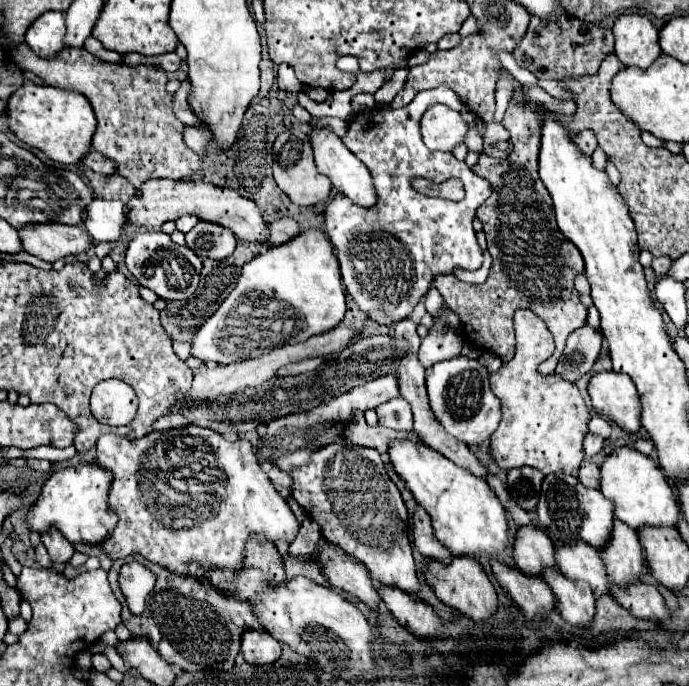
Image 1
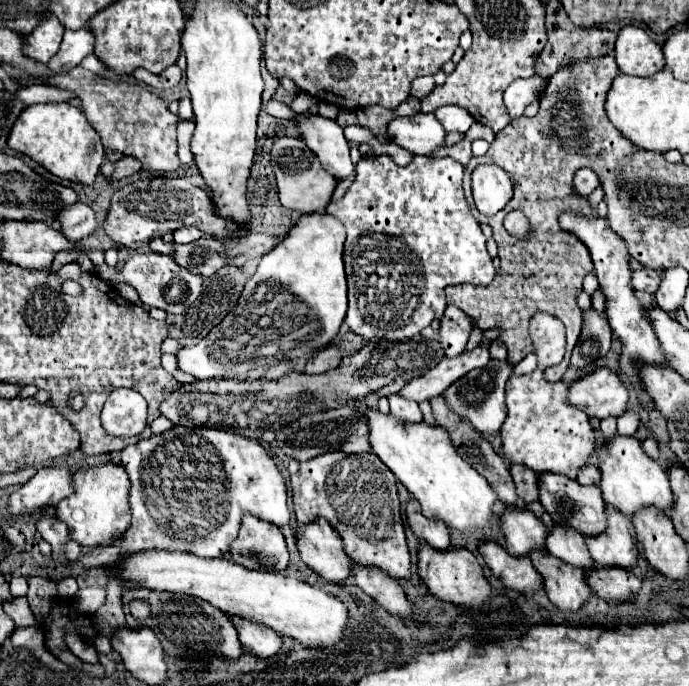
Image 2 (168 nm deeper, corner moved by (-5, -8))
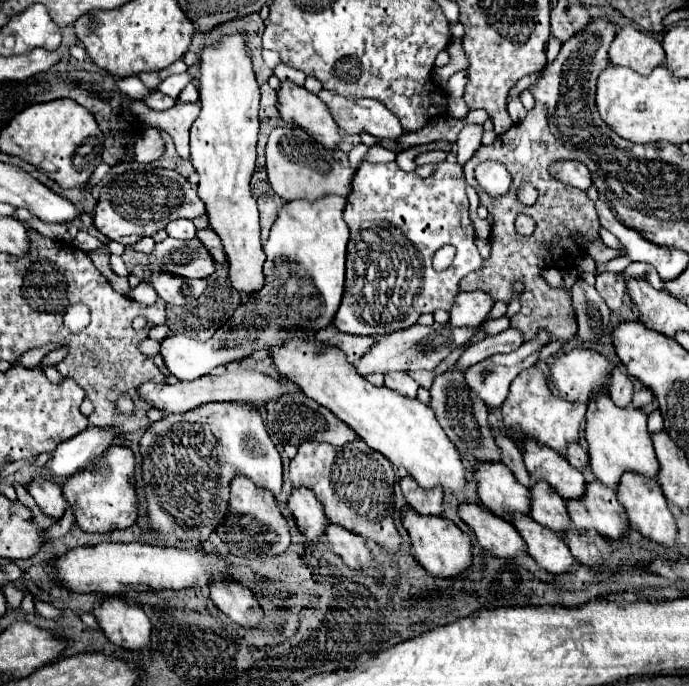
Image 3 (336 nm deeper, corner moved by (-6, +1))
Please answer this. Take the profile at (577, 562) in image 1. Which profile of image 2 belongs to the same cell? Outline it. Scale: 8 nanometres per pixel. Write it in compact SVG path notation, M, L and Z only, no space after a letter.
M556 526L548 534L546 542L548 542L548 554L556 556L558 560L562 560L574 568L580 568L580 570L594 568L594 560L590 558L586 540L576 530L566 530L566 528Z

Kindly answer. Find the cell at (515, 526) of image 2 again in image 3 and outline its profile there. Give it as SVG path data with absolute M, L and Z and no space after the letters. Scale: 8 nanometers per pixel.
M475 463L477 495L483 507L511 521L511 513L529 513L529 491L515 481L515 475L503 463Z

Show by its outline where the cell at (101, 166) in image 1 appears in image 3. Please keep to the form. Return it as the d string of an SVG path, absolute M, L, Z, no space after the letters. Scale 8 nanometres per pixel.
M145 126L135 142L135 159L141 163L151 163L165 153L165 141L157 129Z

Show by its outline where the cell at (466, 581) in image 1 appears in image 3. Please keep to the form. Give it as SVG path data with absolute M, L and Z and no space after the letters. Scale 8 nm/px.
M411 507L403 509L403 527L407 529L413 545L413 557L435 577L453 577L471 567L471 541L469 537L449 519L419 515Z

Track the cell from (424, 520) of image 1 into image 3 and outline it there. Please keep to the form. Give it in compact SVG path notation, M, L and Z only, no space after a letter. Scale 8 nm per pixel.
M405 475L401 479L401 489L407 499L407 505L413 507L421 515L441 515L441 503L443 503L443 489L423 489L417 485L417 481L411 475Z

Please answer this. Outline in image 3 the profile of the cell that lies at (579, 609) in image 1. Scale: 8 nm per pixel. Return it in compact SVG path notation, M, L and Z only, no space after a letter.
M515 513L511 517L513 527L519 531L527 545L527 553L549 573L561 575L569 571L573 557L559 533L535 523L529 515L525 513Z

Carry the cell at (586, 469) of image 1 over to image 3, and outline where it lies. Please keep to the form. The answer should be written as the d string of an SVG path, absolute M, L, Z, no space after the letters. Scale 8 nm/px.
M571 443L571 445L567 445L567 455L565 455L565 459L567 459L573 467L577 467L577 469L589 463L589 455L581 449L579 443Z

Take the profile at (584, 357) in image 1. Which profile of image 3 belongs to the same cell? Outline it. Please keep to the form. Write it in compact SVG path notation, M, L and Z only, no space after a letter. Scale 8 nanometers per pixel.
M583 279L575 281L571 287L571 299L579 323L579 339L597 339L605 329L609 329L611 311L593 285L587 285Z

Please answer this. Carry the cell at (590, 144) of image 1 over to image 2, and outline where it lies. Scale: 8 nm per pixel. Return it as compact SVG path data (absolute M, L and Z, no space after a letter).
M580 168L576 174L574 174L574 188L578 190L580 196L588 196L596 186L600 184L600 178L594 170L590 168Z

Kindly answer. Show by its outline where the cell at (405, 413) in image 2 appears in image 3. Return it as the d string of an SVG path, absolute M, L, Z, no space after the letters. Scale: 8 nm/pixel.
M403 371L385 373L385 385L387 385L389 389L405 395L405 397L411 397L411 399L415 399L417 389L419 389L419 385L415 383L415 379L411 379L411 377L409 377L407 373L403 373Z

